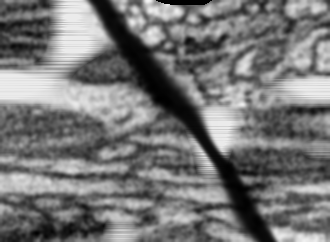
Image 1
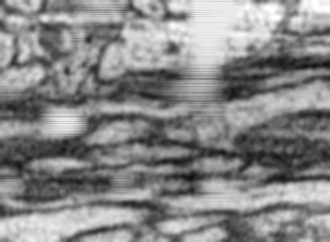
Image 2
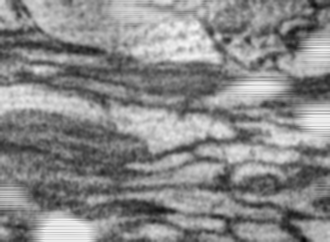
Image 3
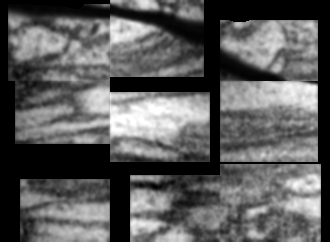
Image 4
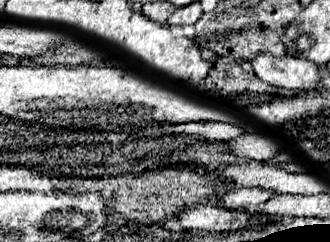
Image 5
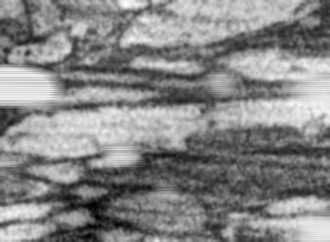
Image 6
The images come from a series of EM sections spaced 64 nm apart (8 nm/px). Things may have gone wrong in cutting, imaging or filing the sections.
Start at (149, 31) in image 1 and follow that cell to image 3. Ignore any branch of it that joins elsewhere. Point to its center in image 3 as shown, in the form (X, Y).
(185, 5)

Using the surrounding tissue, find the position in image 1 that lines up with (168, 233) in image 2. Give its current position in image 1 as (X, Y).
(178, 207)

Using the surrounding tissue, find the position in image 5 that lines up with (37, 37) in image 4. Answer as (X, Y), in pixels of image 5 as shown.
(293, 73)

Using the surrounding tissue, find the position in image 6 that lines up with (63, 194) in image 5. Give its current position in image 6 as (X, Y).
(271, 214)

